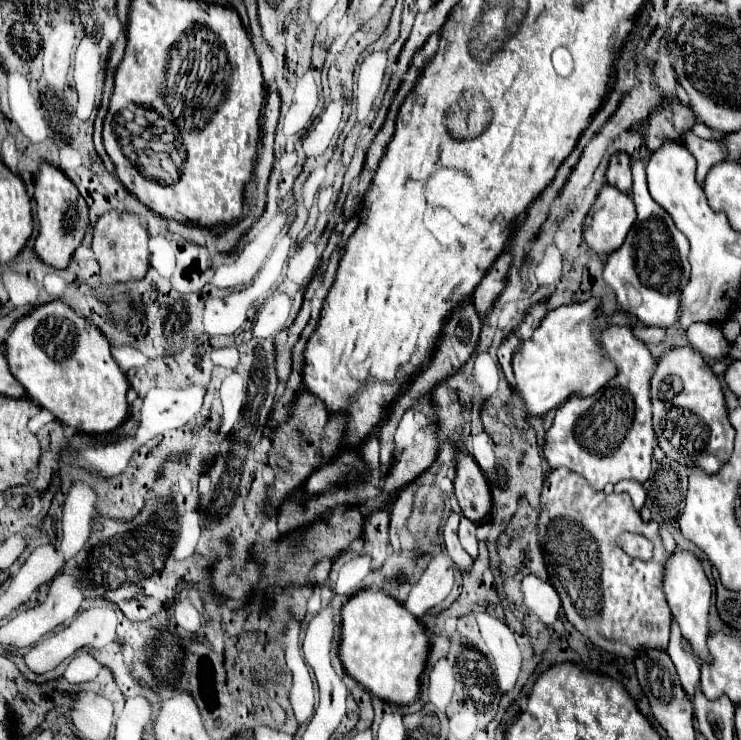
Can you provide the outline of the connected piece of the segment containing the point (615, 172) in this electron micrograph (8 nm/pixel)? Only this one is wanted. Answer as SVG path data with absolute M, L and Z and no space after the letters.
M617 151L611 155L609 169L607 169L607 181L609 185L615 185L619 191L627 193L631 189L631 157L623 151Z

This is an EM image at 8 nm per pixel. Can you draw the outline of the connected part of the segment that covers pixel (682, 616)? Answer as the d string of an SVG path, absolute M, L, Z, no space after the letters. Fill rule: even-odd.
M677 547L667 557L667 563L665 563L665 569L663 569L663 591L665 591L665 597L667 597L669 609L675 617L675 621L681 627L683 637L691 643L699 661L711 659L709 651L707 651L707 643L705 643L705 639L709 635L707 617L709 617L709 603L711 603L711 583L709 583L705 571L703 571L699 559L691 551L685 551L685 549Z

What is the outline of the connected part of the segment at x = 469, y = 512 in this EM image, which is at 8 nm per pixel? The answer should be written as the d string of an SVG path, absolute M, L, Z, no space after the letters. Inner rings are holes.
M457 451L453 485L463 515L475 523L485 521L491 511L489 485L475 459L463 451Z

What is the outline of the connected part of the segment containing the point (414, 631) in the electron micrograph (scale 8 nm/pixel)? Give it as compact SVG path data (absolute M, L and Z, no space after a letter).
M359 591L341 609L341 643L339 659L347 675L361 683L375 697L409 705L419 693L419 677L429 653L425 627L393 597L383 591Z

